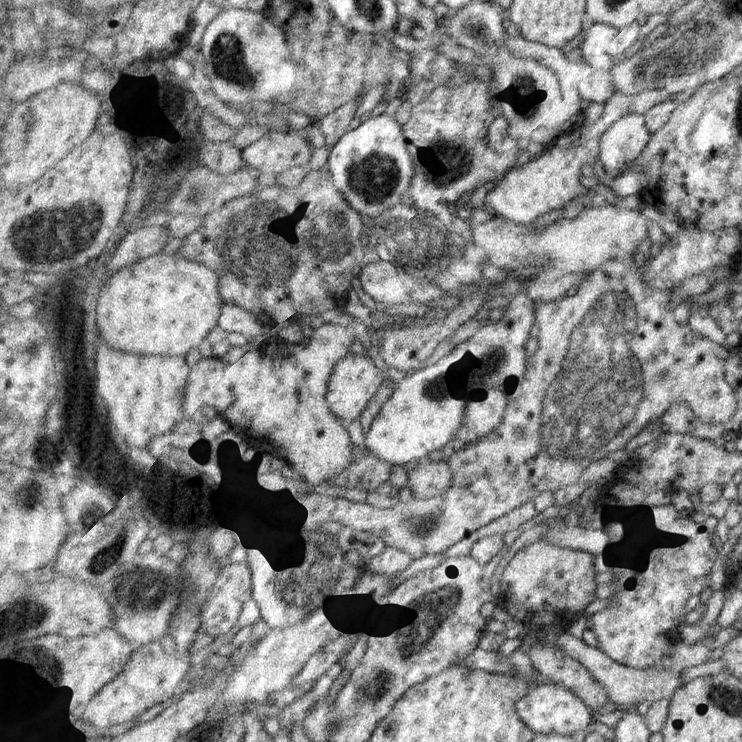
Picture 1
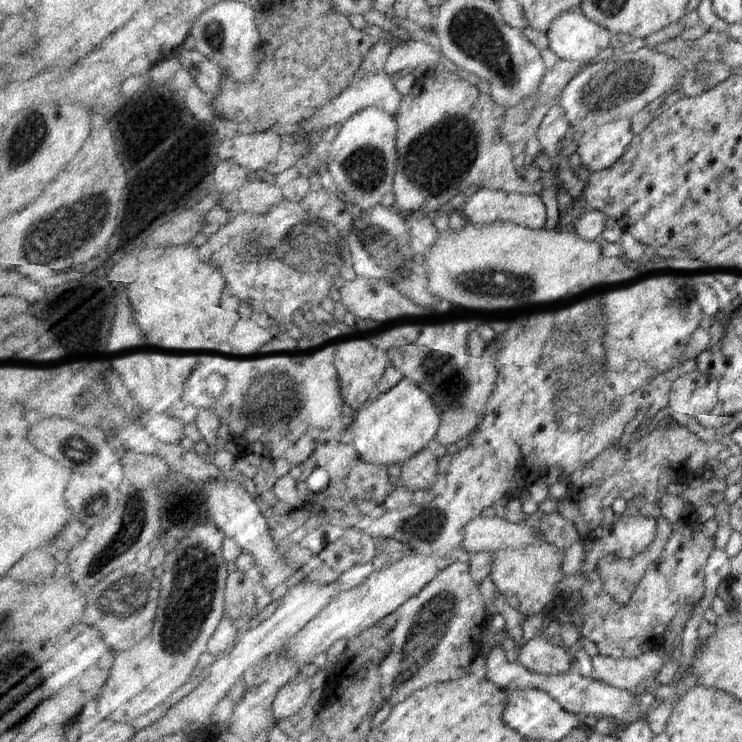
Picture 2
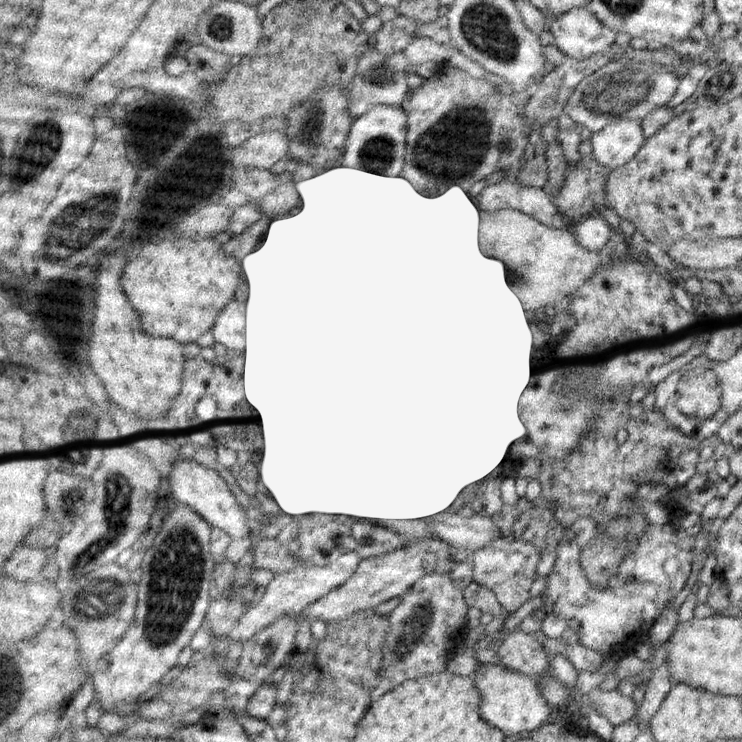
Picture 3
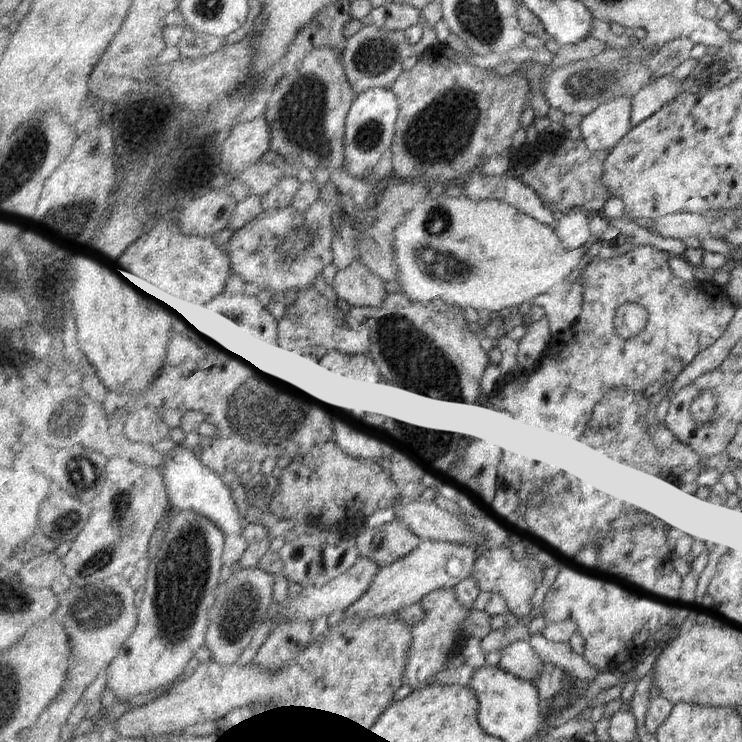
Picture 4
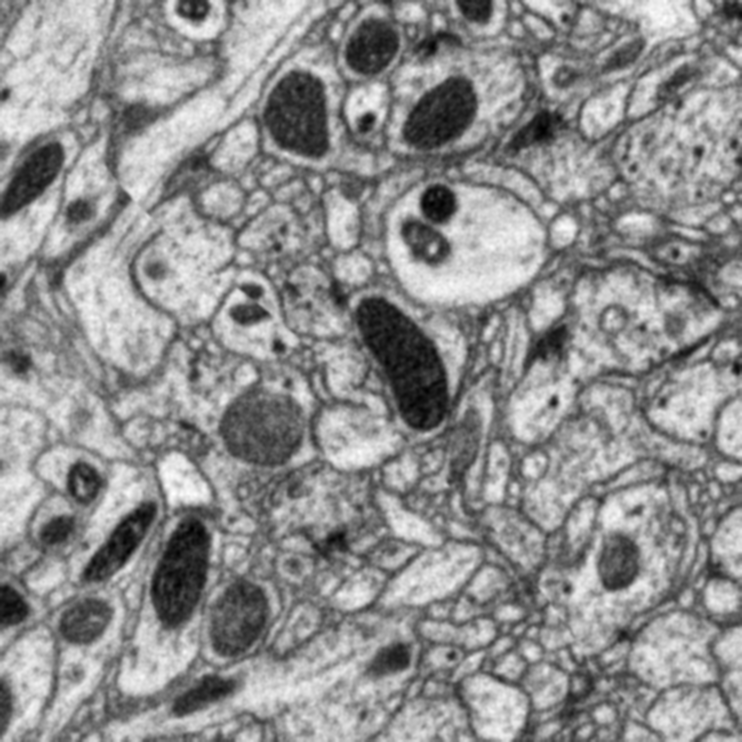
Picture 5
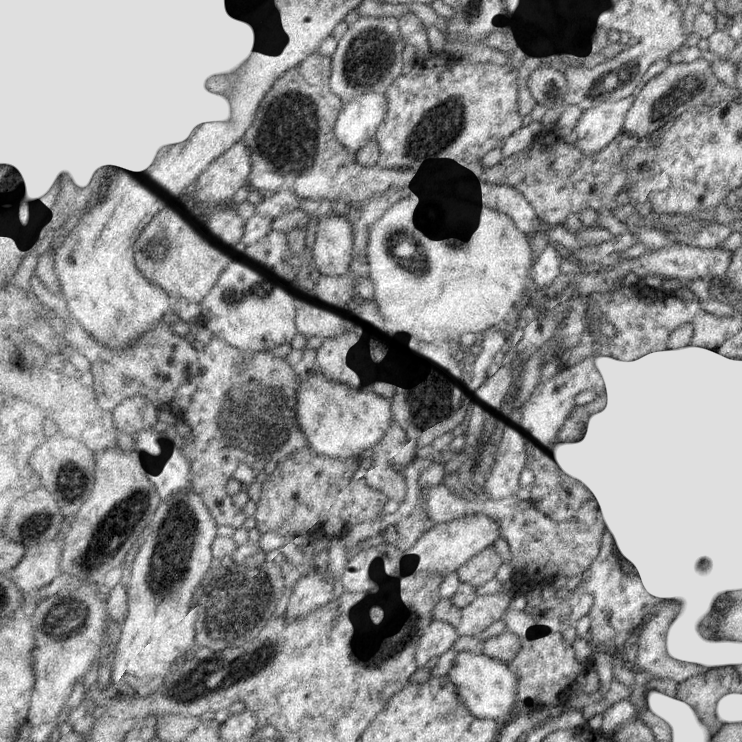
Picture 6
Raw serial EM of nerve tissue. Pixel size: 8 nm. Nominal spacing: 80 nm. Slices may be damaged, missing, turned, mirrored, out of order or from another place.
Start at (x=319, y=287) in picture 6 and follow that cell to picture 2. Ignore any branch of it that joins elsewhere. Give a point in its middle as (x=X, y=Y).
(x=368, y=299)

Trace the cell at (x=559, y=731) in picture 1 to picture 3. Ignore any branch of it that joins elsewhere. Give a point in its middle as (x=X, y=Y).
(x=512, y=701)

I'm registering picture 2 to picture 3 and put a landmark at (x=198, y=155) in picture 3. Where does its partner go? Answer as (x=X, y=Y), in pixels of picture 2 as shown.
(x=185, y=155)

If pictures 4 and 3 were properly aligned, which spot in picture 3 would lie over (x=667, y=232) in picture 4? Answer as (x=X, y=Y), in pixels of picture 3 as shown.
(x=660, y=256)

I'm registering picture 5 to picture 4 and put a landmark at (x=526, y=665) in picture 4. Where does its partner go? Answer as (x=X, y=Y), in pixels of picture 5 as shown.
(x=527, y=672)

